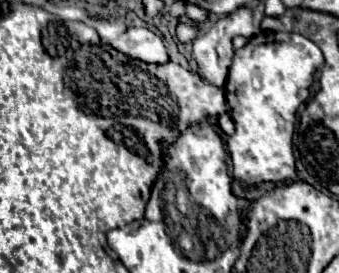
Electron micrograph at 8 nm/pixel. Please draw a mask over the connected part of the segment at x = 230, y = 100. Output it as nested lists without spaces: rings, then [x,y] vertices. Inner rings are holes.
[[[261,32],[253,36],[245,48],[235,52],[225,84],[225,98],[235,122],[235,134],[229,136],[227,148],[233,160],[233,174],[243,182],[243,186],[253,188],[261,182],[281,184],[295,180],[295,158],[291,140],[297,124],[297,110],[309,98],[309,86],[319,66],[323,66],[323,54],[319,46],[315,46],[309,38],[293,32]]]

